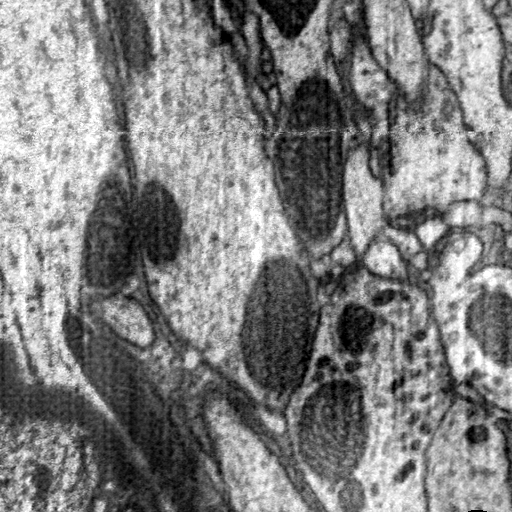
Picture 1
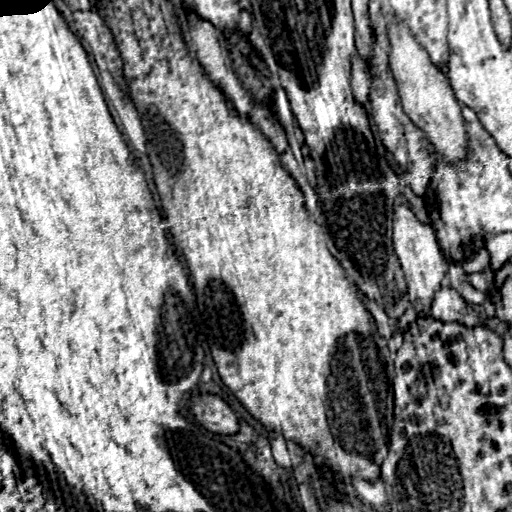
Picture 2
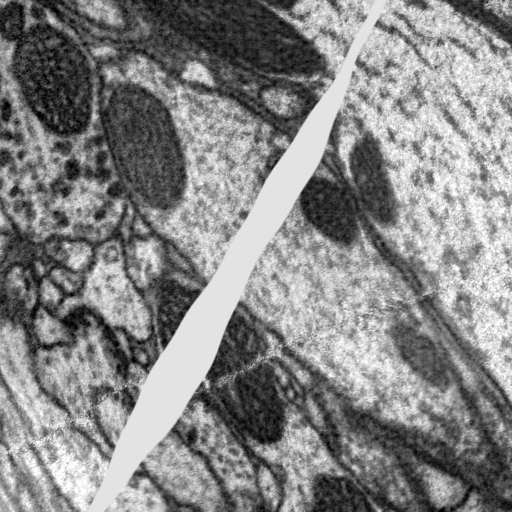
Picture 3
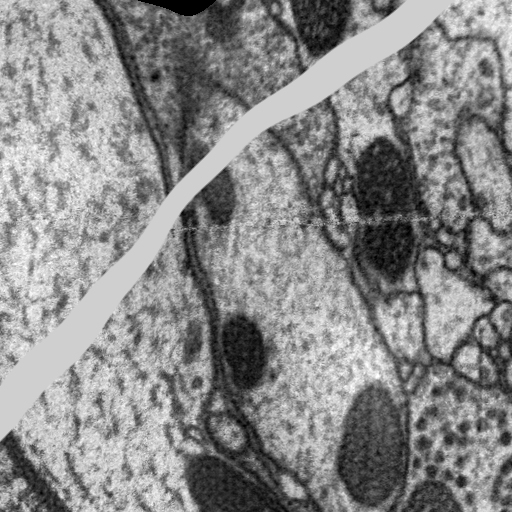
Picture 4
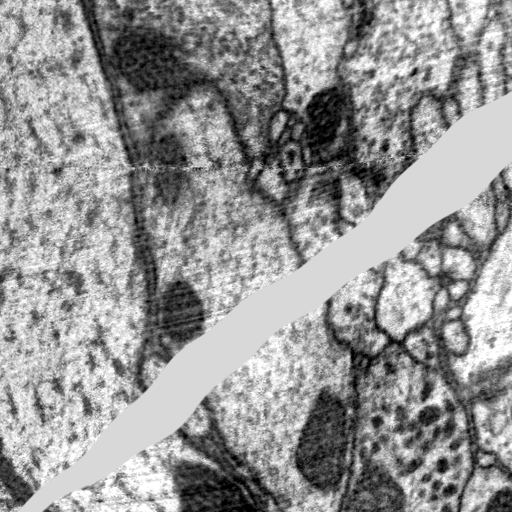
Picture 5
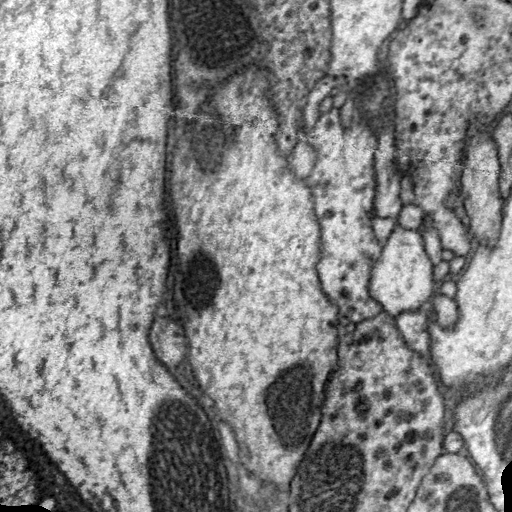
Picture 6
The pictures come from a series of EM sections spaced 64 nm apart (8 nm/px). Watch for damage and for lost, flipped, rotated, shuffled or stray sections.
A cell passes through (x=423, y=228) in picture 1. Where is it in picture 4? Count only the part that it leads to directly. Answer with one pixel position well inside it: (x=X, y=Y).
(x=451, y=305)

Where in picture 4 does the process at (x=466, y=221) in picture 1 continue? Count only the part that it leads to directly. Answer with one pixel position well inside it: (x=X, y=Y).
(x=506, y=286)

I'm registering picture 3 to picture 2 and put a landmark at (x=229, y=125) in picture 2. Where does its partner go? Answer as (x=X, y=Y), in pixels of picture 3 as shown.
(x=378, y=405)

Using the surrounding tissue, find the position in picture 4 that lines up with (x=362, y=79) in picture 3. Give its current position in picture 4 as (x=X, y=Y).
(x=151, y=432)

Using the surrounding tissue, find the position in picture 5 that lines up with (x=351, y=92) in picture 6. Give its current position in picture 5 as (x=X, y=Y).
(x=308, y=118)

